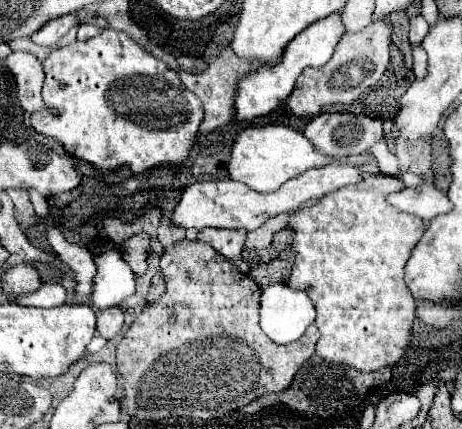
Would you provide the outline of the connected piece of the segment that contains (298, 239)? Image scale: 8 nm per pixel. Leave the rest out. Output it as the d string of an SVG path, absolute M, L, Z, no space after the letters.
M365 175L359 183L343 187L331 195L325 195L311 207L299 209L289 215L289 229L293 229L291 247L297 251L287 285L291 289L305 291L315 309L315 325L321 331L315 353L329 363L343 363L357 371L379 371L381 367L393 367L399 363L411 339L411 327L415 319L415 299L403 281L403 267L425 231L425 221L403 213L387 203L387 195L405 189L403 181L391 175Z

